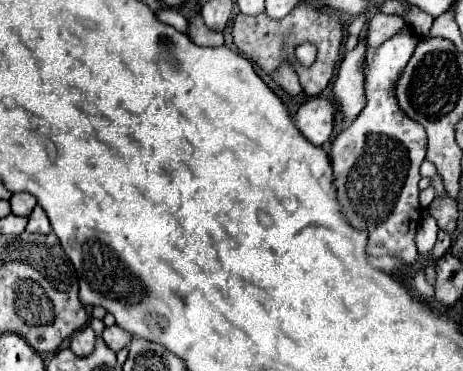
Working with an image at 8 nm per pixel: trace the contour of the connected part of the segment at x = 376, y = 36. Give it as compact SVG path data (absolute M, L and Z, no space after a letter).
M386 16L386 20L372 20L368 22L366 42L370 46L380 46L384 40L394 36L398 30L402 30L406 22L400 16Z

